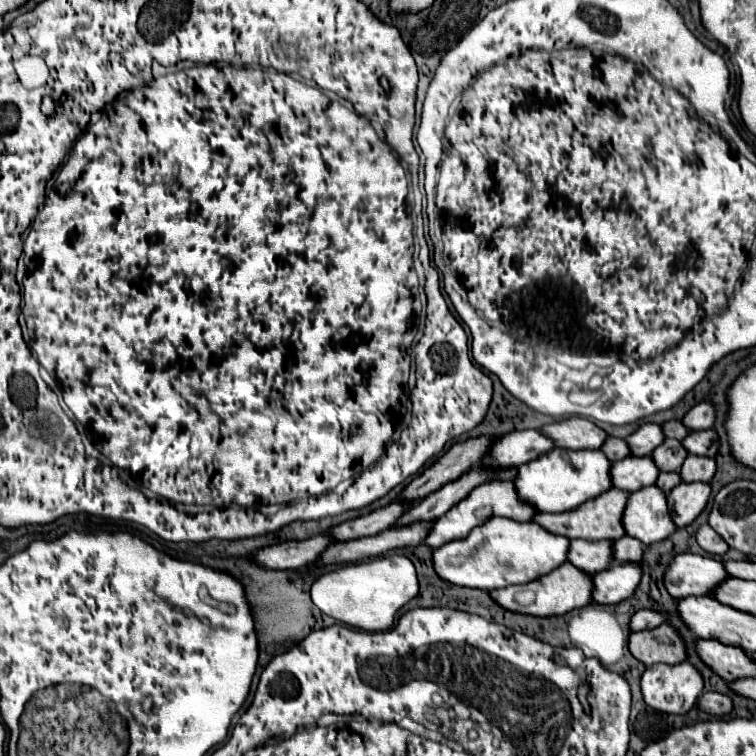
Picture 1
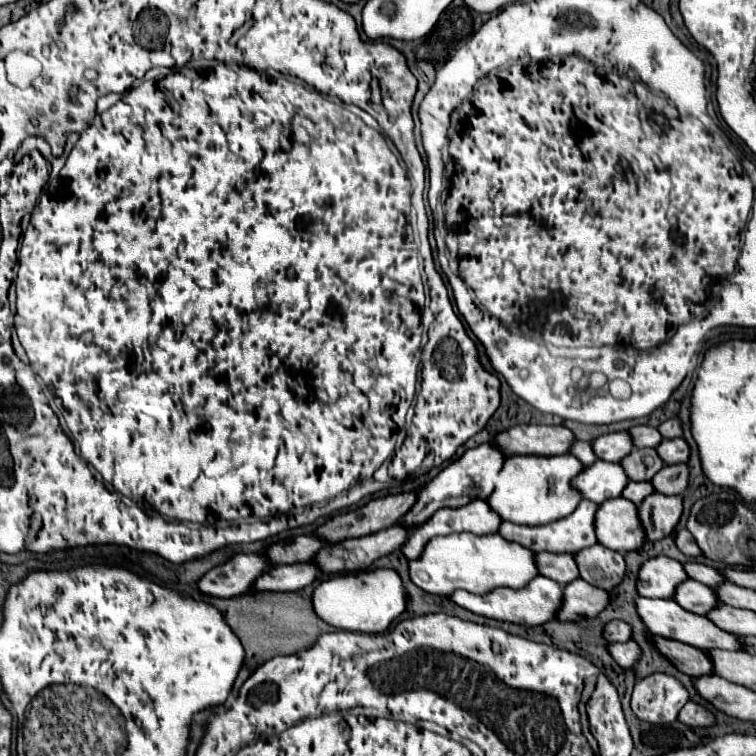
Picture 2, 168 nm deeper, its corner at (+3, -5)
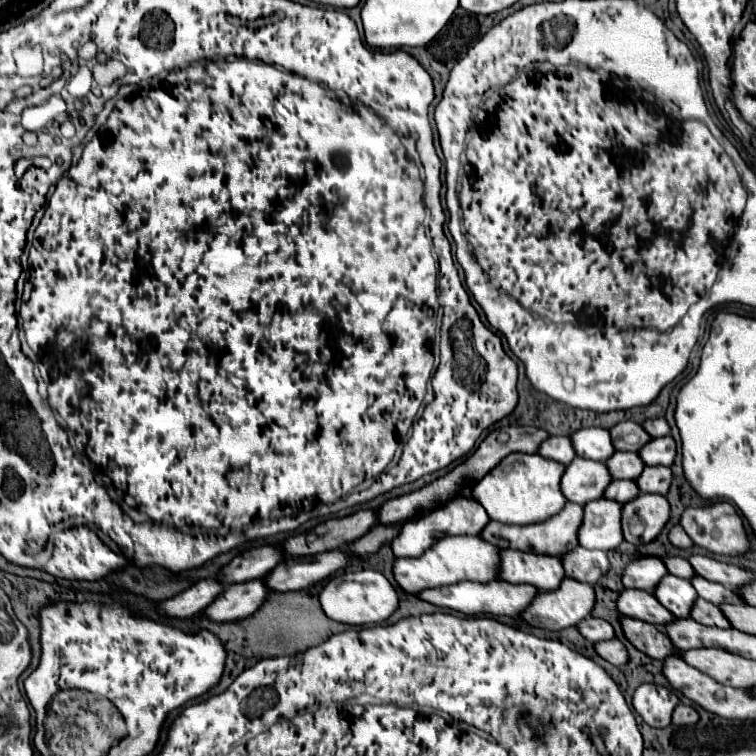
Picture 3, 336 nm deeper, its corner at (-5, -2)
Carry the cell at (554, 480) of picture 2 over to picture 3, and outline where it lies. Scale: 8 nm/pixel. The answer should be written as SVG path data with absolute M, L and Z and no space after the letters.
M536 453L508 455L506 459L502 459L502 463L498 463L498 467L494 467L474 485L470 497L486 509L492 521L500 521L506 525L540 523L566 505L566 499L562 499L562 493L558 491L558 479L562 477L564 469L566 467L562 467L560 463L542 459Z

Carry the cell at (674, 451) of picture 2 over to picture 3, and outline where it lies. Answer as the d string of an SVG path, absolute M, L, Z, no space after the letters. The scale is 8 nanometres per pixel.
M670 435L658 437L658 439L648 441L638 451L638 455L640 455L644 465L666 465L666 467L670 467L674 457L676 457L676 443Z

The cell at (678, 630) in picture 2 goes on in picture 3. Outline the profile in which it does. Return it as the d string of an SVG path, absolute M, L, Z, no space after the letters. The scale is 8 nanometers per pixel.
M624 589L618 599L616 599L616 607L622 615L628 615L632 619L640 619L646 623L652 623L660 629L662 623L668 623L670 619L674 619L674 615L670 615L670 611L666 611L652 593L642 591L642 589Z

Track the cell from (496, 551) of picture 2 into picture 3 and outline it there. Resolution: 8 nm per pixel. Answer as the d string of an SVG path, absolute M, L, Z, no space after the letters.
M460 535L460 537L444 537L440 539L426 555L422 557L402 557L394 559L392 563L392 575L396 583L406 591L406 593L418 593L428 587L442 587L442 585L454 585L458 581L480 581L486 583L486 579L496 579L496 573L492 571L498 567L498 547L482 543L482 539L472 537L472 535Z

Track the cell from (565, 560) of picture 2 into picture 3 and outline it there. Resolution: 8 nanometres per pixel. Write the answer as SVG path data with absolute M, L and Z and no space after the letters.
M502 549L498 561L498 579L514 585L532 585L538 591L554 591L562 581L564 571L558 557Z

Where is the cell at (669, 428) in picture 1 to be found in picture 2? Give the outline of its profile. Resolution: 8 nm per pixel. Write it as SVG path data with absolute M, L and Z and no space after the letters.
M634 426L630 430L632 438L634 438L634 446L636 448L656 448L664 438L662 434L658 432L658 428L652 428L652 426Z

